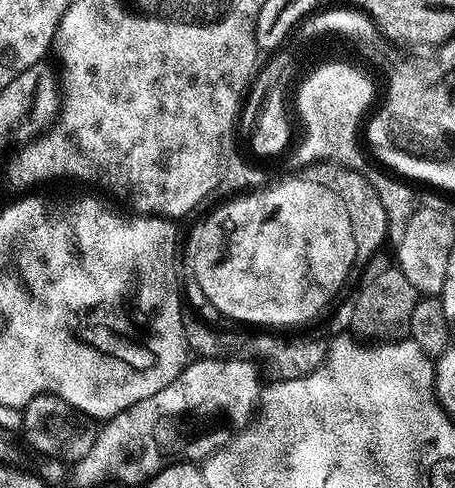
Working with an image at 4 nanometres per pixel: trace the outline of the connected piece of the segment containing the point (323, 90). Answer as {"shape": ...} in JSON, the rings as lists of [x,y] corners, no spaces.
{"shape":[[[342,60],[321,62],[300,80],[293,99],[298,122],[300,119],[303,127],[303,137],[295,153],[297,166],[334,161],[355,170],[366,168],[359,147],[361,126],[374,104],[377,89],[375,93],[372,81],[357,67]]]}

